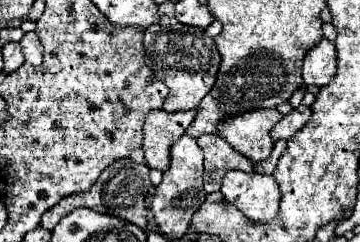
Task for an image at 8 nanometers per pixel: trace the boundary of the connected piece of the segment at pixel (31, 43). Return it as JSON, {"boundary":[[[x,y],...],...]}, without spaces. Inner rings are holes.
{"boundary":[[[26,32],[24,38],[20,40],[20,46],[24,50],[26,62],[30,62],[32,66],[38,66],[42,62],[42,44],[40,44],[36,32]]]}

